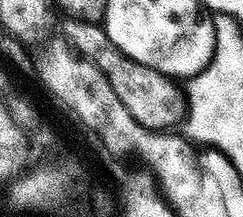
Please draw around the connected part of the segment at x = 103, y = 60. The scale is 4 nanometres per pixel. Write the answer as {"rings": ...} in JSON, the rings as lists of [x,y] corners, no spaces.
{"rings":[[[64,20],[63,39],[75,48],[81,56],[85,56],[102,74],[106,74],[106,82],[114,86],[114,94],[118,94],[118,102],[130,110],[134,122],[138,122],[143,128],[153,130],[170,130],[174,124],[179,125],[186,112],[186,104],[182,99],[182,92],[176,89],[177,81],[173,77],[162,74],[150,66],[142,66],[142,62],[134,62],[106,34],[106,30],[100,24],[91,24],[85,20]]]}

